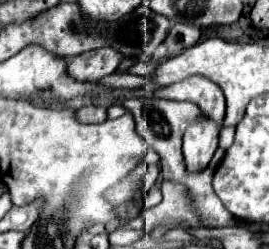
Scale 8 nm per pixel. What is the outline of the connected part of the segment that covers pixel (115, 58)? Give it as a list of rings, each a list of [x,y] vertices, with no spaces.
[[[95,49],[89,53],[81,53],[79,57],[73,57],[73,61],[67,63],[67,75],[81,83],[93,83],[107,75],[113,75],[121,63],[121,55],[107,49]]]

